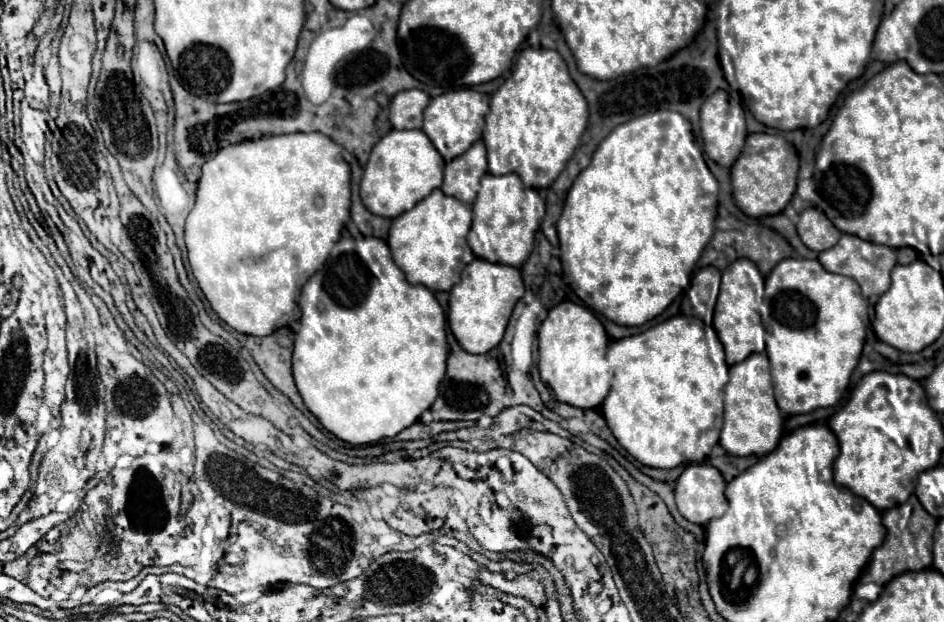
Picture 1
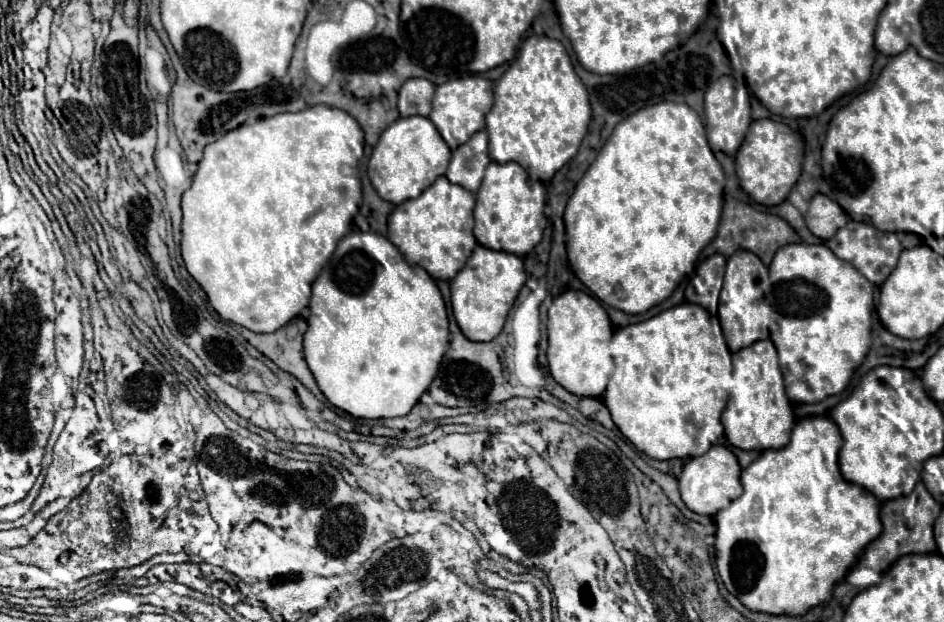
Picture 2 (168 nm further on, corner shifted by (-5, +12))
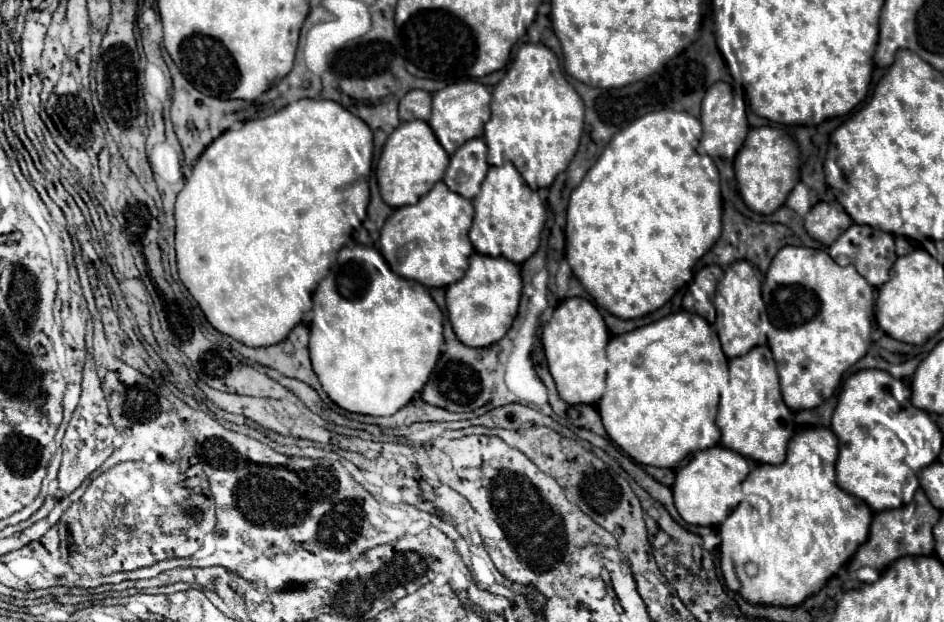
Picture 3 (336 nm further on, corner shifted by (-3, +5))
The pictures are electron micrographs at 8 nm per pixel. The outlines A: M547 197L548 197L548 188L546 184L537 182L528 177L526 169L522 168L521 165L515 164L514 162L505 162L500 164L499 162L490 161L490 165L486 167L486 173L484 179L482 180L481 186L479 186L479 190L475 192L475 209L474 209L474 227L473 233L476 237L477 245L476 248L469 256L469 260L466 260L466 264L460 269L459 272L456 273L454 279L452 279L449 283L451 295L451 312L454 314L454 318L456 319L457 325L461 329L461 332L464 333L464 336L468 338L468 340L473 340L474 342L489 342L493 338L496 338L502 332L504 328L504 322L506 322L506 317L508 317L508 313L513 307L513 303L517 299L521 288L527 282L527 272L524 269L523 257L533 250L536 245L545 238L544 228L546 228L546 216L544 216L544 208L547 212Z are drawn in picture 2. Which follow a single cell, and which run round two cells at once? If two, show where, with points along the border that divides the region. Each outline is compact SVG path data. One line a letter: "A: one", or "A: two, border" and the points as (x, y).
A: two, border (478, 244), (515, 253), (522, 257)

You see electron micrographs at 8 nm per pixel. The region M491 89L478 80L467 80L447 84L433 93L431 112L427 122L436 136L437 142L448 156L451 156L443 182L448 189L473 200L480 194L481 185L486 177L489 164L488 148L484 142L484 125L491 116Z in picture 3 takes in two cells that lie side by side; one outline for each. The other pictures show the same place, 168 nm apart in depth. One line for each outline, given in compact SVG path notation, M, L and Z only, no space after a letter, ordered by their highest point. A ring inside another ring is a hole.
M467 80L447 84L433 93L431 112L427 122L436 136L437 142L448 156L452 156L460 146L470 139L483 138L484 125L491 116L491 89L478 80Z
M484 138L470 139L460 146L451 156L443 177L448 189L465 199L475 199L489 170L487 154Z

